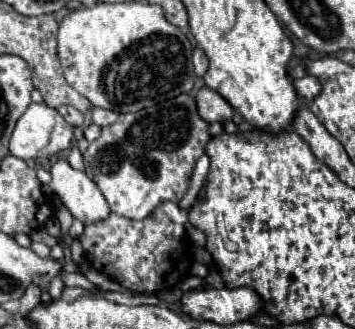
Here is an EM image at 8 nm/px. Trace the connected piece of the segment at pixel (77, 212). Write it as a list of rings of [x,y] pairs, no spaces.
[[[57,160],[51,164],[51,184],[42,185],[43,192],[50,196],[55,192],[61,202],[69,208],[73,218],[83,224],[101,222],[109,216],[109,204],[95,182],[81,170],[69,166],[67,160]]]

